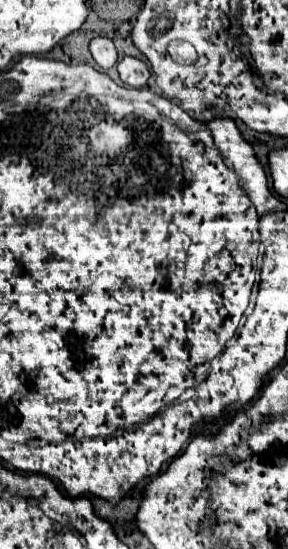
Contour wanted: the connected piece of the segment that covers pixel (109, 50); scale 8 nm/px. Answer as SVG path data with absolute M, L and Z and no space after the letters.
M98 36L90 42L90 52L92 52L92 58L94 62L102 68L102 70L108 70L112 68L116 62L118 62L118 52L112 44L110 38L104 38L104 36Z

